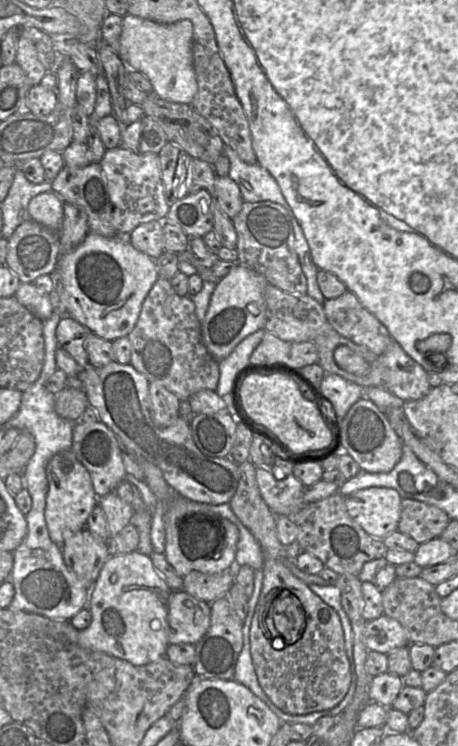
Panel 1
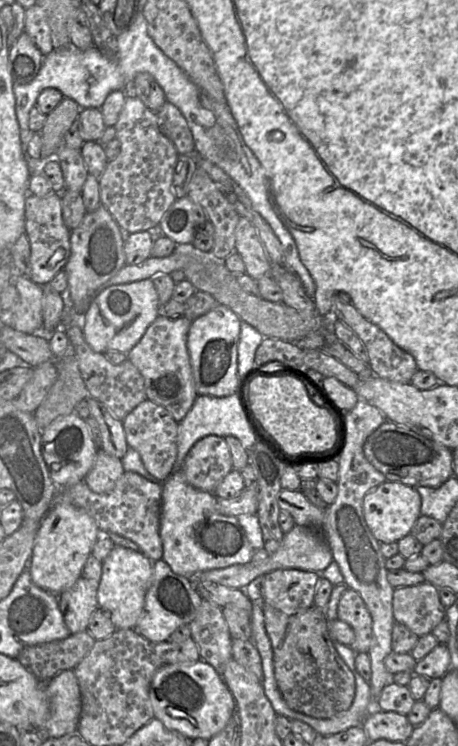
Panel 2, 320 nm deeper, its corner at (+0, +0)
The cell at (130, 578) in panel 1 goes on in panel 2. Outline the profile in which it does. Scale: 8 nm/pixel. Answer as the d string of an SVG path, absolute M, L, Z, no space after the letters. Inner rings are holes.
M115 545L102 562L102 576L97 588L99 608L107 611L117 630L135 629L143 611L153 576L153 562L140 551Z

